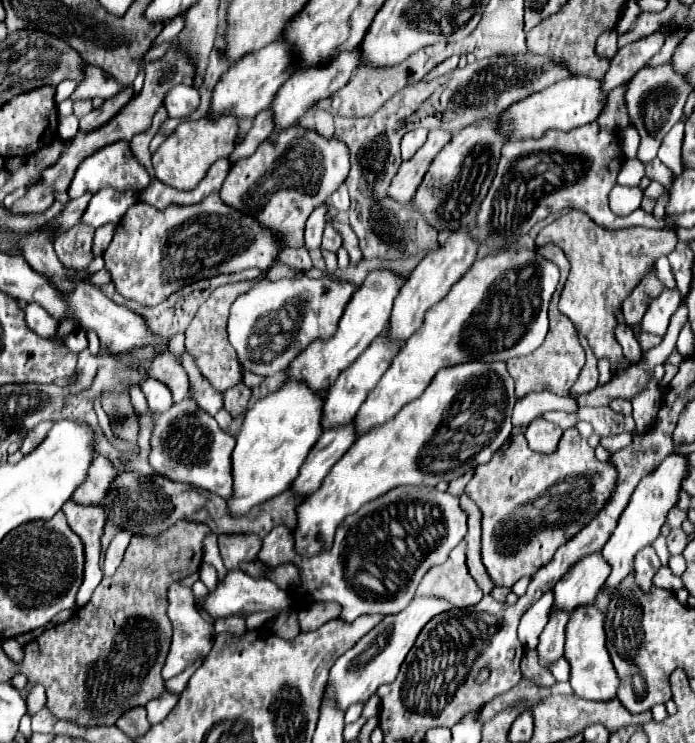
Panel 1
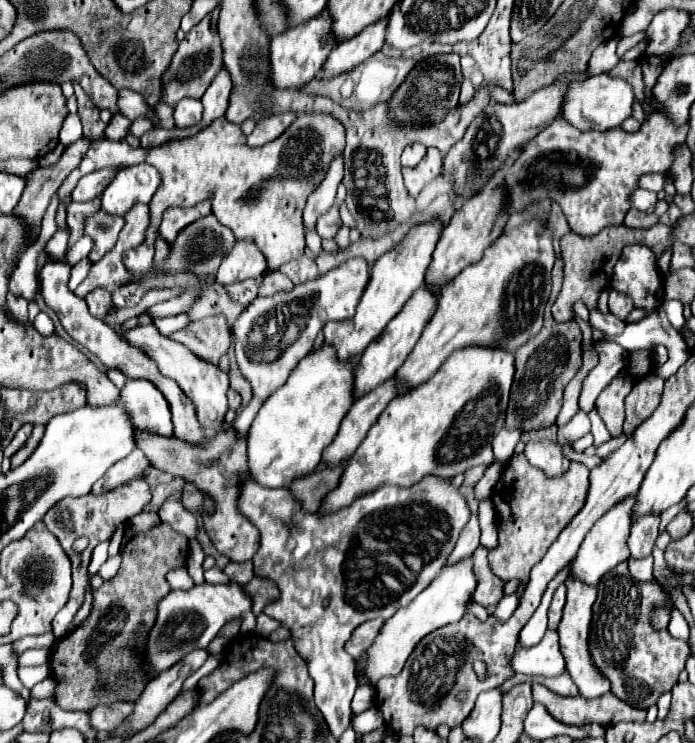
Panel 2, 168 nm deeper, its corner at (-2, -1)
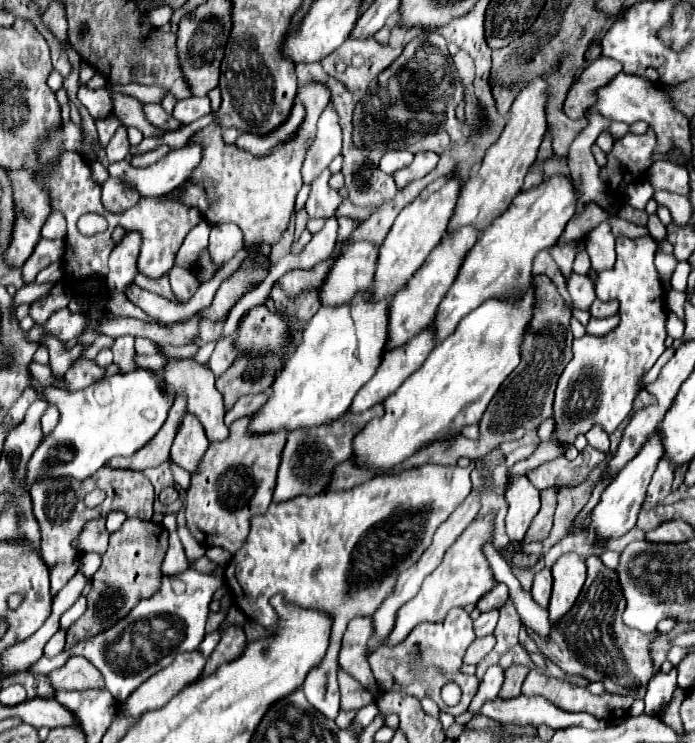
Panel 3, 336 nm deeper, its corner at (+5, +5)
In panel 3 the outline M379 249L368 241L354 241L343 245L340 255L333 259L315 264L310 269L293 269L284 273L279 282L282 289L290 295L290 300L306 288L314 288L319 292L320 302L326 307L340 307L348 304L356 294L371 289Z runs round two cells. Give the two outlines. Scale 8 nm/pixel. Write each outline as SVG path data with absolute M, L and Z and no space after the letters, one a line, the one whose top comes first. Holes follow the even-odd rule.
M354 241L343 245L340 255L334 255L332 267L320 285L319 297L322 306L340 307L348 304L356 294L371 289L379 249L368 241Z
M333 259L315 264L310 269L293 269L284 273L279 282L282 289L290 295L290 300L306 288L314 288L319 291L324 277L332 267Z

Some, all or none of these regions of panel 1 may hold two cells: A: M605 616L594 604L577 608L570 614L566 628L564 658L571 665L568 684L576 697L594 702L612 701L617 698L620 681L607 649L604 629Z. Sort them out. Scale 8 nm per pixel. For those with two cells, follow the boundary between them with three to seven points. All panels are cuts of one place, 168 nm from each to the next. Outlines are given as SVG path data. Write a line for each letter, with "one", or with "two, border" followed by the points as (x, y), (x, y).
A: one

